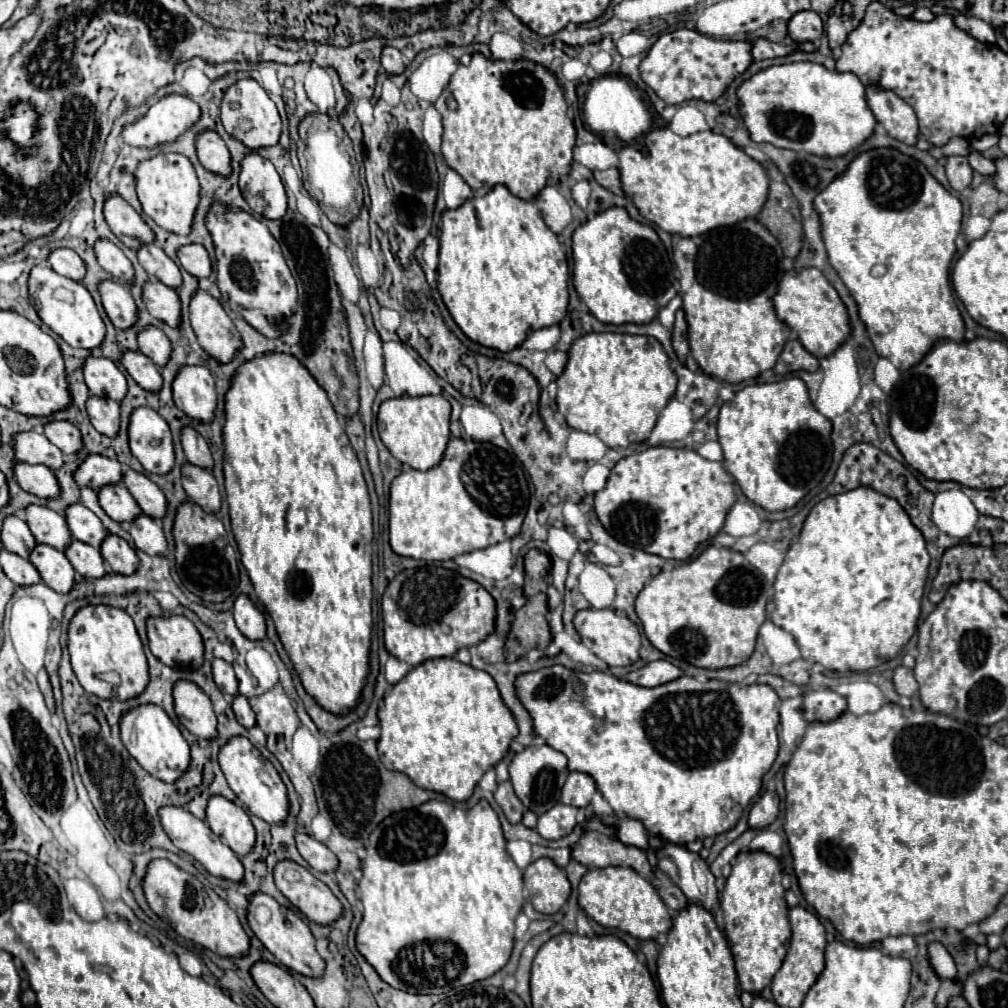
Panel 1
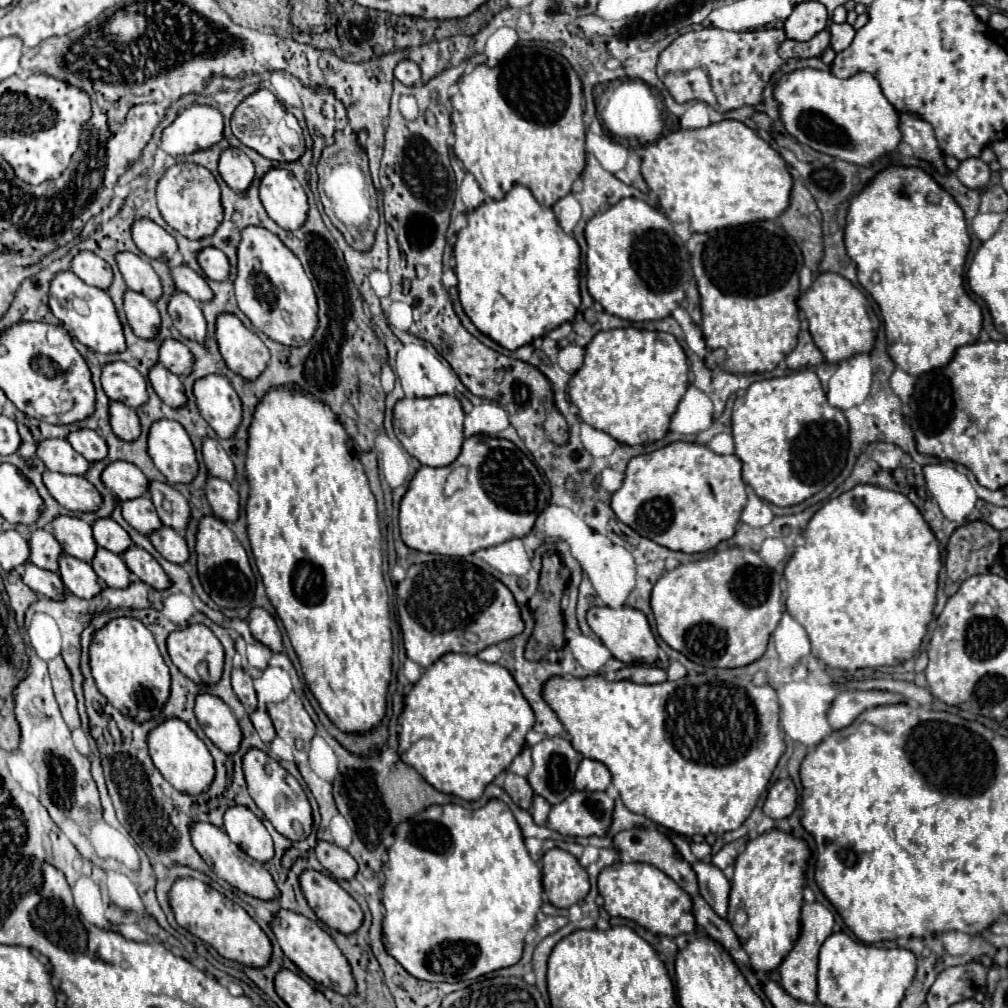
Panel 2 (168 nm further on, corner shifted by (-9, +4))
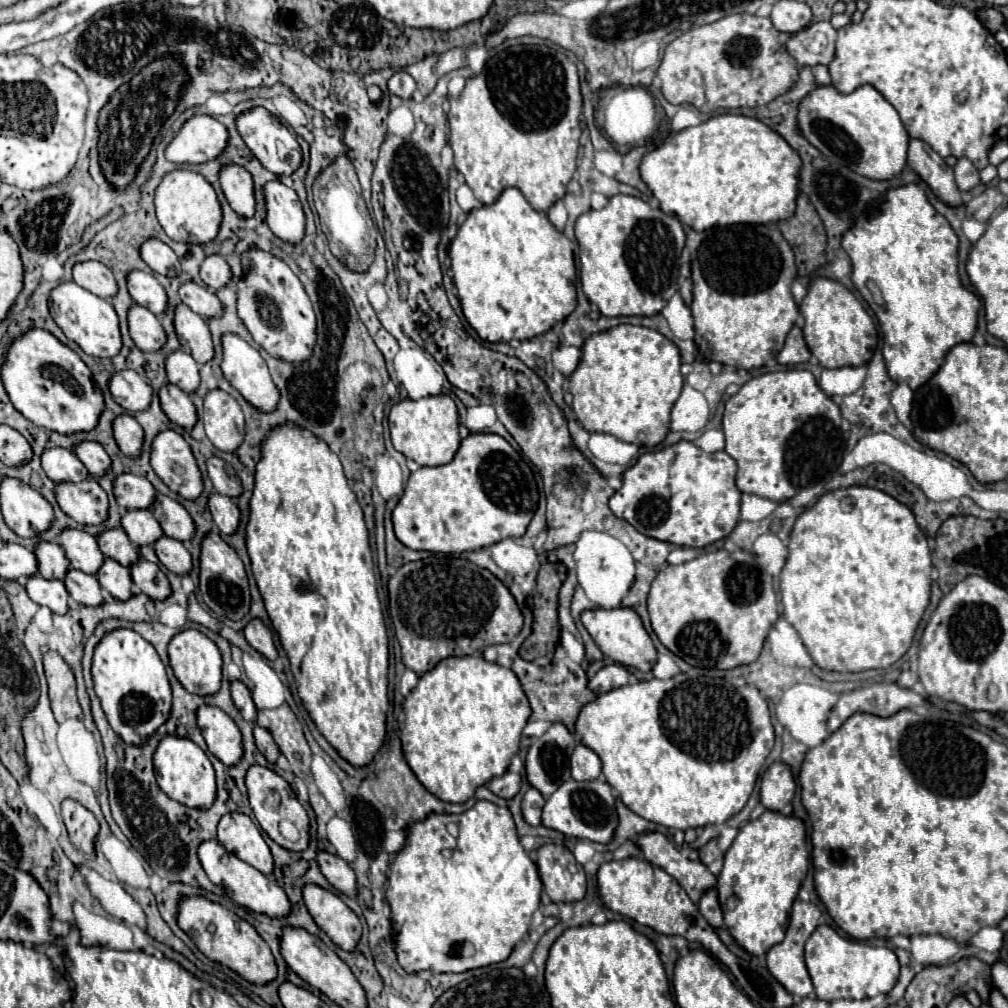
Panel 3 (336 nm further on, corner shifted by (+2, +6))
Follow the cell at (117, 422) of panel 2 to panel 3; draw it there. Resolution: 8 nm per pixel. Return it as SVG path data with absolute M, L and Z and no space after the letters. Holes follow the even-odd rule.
M121 414L115 424L113 424L115 440L125 456L137 458L141 456L141 446L143 446L143 428L131 414Z

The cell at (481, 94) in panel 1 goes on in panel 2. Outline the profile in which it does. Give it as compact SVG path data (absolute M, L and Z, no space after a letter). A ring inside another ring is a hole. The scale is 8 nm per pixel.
M518 46L498 66L480 64L470 74L460 76L456 94L450 98L454 122L454 154L464 164L486 196L504 198L512 184L530 188L542 206L552 206L566 196L574 180L584 170L584 138L582 124L582 84L568 60L542 46Z

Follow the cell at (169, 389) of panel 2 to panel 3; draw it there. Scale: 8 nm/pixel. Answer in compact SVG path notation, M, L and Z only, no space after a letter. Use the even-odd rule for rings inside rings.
M165 384L159 392L159 400L161 400L161 408L167 414L167 418L185 428L191 430L197 424L197 410L195 404L191 402L191 398L179 390L175 384Z

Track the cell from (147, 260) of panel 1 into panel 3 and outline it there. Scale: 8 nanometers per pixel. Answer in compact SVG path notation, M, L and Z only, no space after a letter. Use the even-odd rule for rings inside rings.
M185 282L179 290L179 296L195 314L199 314L205 320L217 318L223 312L221 300L217 300L215 292L205 286L199 286L195 282Z

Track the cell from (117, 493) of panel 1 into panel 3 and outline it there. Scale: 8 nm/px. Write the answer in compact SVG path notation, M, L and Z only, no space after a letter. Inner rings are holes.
M127 510L121 518L121 524L131 542L137 546L153 546L163 536L163 530L151 510Z

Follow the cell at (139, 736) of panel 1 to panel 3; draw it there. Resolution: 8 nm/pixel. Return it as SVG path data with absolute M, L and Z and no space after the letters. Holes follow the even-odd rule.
M167 736L159 742L157 752L153 756L155 762L155 776L159 788L173 800L189 806L189 808L209 808L217 798L217 784L215 784L215 770L207 758L207 754L189 738Z

